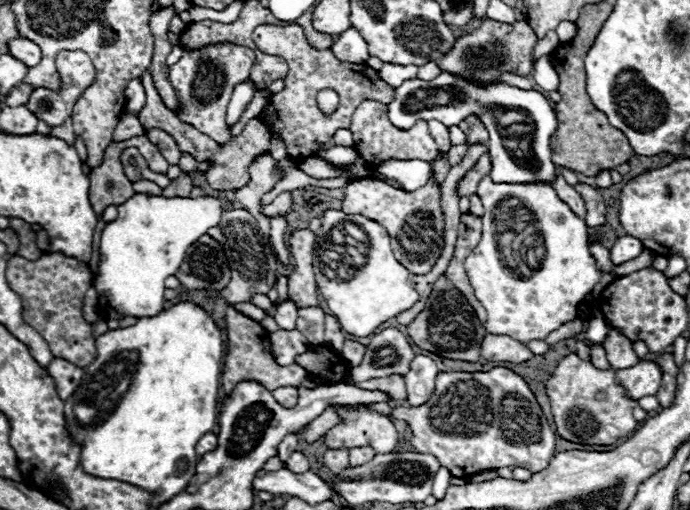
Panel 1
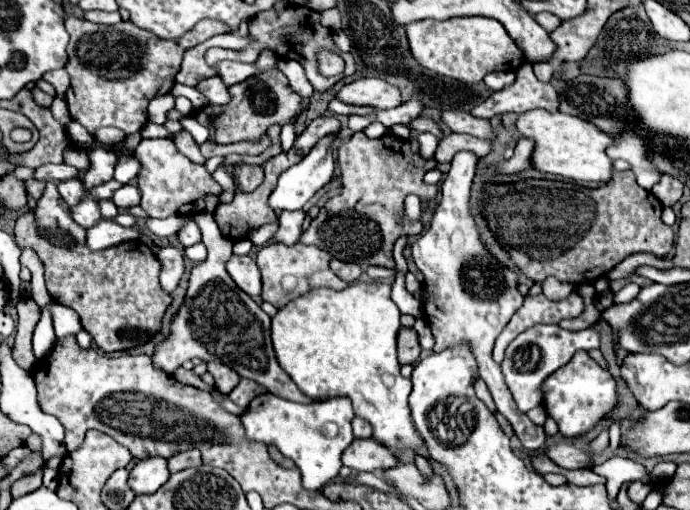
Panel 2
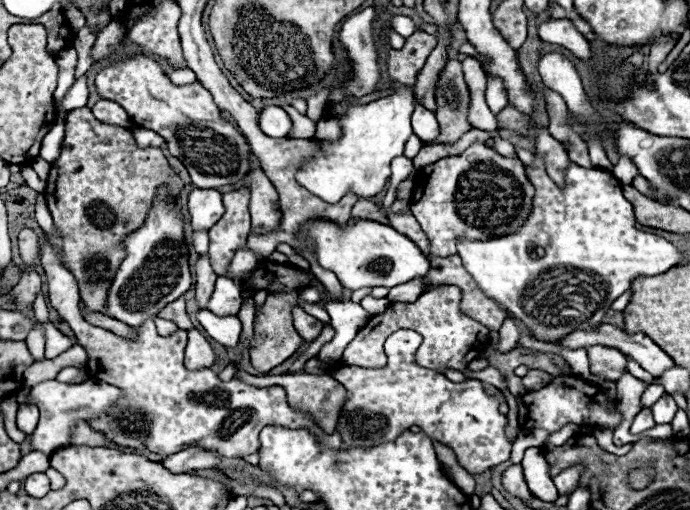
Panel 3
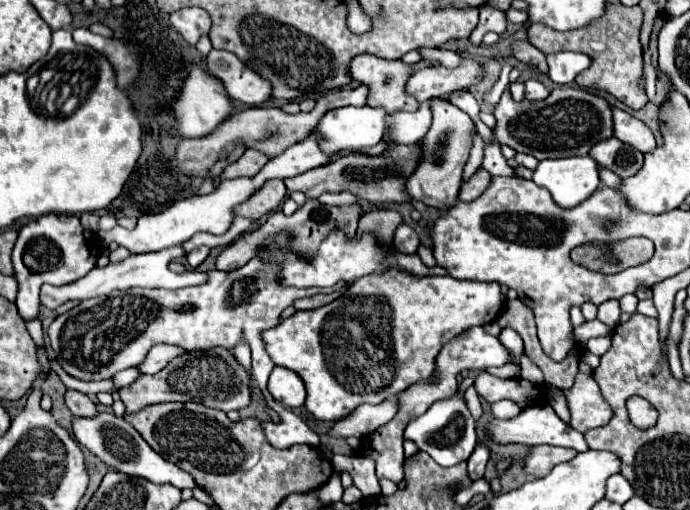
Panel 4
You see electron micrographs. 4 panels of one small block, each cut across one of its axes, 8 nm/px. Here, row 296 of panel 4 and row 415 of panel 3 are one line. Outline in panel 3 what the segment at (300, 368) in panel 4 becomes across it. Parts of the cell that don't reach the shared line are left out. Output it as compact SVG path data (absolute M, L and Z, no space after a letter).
M398 330L390 335L384 344L388 362L378 370L342 362L326 364L326 368L334 370L332 378L348 392L336 426L342 438L342 448L352 448L356 440L384 444L396 440L398 434L410 426L418 426L426 436L448 446L468 474L482 474L484 470L506 462L512 442L506 434L508 418L498 412L498 398L488 396L480 380L456 384L444 374L418 366L414 362L414 350L418 348L416 336L414 330Z

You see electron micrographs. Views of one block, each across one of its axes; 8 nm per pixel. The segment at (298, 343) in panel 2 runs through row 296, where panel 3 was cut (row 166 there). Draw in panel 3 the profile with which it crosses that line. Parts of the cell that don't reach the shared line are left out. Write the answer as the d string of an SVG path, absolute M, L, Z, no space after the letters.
M398 88L396 94L372 100L370 104L352 104L338 118L342 136L336 142L312 138L318 144L318 152L312 160L298 166L296 178L318 198L334 204L346 192L354 192L360 200L380 194L390 178L390 162L402 156L406 140L412 136L410 114L416 98L412 88Z

